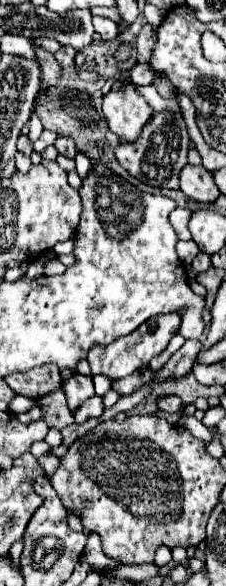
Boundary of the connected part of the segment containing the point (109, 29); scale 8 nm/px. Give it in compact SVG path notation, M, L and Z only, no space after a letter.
M97 16L97 20L93 20L93 26L95 26L95 32L101 34L101 38L107 42L107 40L115 40L119 36L119 30L117 30L117 24L109 18L103 18L103 16Z

